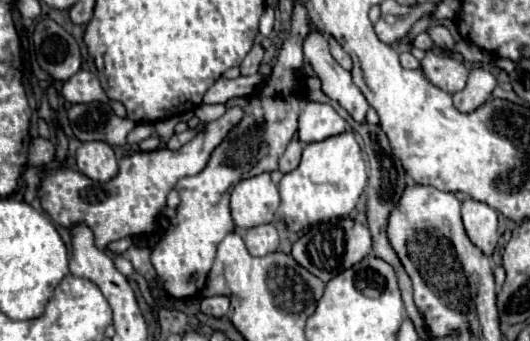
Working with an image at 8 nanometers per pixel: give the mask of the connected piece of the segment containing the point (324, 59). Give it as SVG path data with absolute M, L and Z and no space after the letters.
M311 24L311 32L303 40L303 54L321 80L321 90L331 100L339 102L355 122L365 124L369 104L359 88L351 82L351 74L333 60L329 52L329 42L315 24Z

